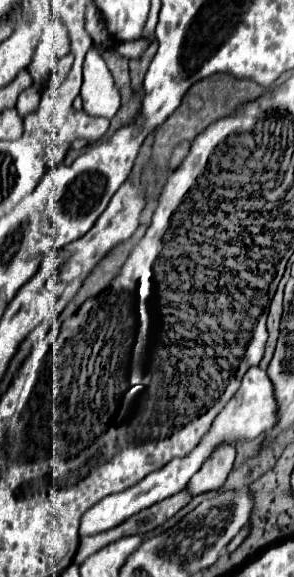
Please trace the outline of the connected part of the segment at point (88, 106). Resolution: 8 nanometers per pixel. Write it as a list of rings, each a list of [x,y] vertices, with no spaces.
[[[93,44],[83,62],[83,86],[81,86],[83,110],[89,116],[113,118],[119,110],[119,90],[113,84],[113,76]]]

